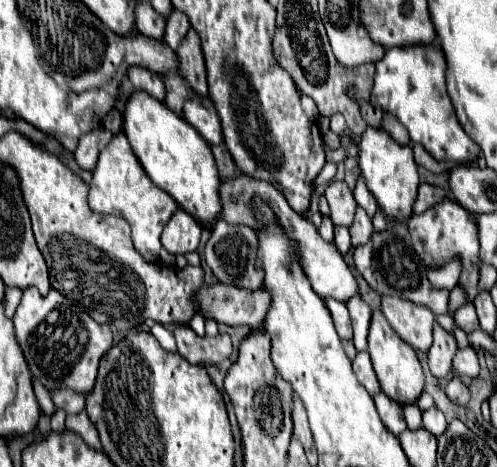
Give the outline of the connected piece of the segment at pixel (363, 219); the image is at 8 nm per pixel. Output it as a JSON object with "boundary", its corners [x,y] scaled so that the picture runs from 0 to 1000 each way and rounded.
{"boundary":[[[720,445],[716,450],[716,467],[712,467],[712,480],[704,484],[704,505],[708,505],[708,527],[720,527],[720,522],[732,522],[748,510],[753,501],[753,484],[748,484],[748,471],[744,463]]]}

